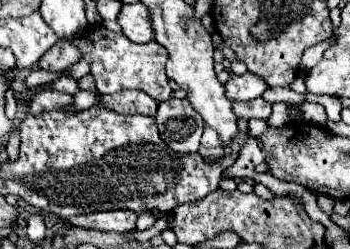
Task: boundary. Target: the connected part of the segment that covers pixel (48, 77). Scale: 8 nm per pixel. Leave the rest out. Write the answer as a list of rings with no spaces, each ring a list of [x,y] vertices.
[[[36,69],[29,73],[25,83],[29,88],[34,88],[44,84],[50,84],[63,76],[67,76],[65,71],[50,72],[42,69]]]

